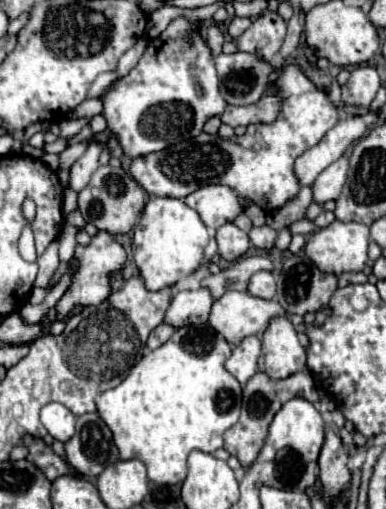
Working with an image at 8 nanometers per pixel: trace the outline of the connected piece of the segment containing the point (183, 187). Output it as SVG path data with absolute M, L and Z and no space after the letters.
M284 67L278 71L276 87L284 97L284 109L274 125L248 125L242 145L236 139L222 139L220 135L202 133L194 139L188 151L164 149L136 157L130 163L132 177L150 193L160 197L186 197L194 189L210 183L222 183L232 187L240 201L252 199L266 213L282 207L296 197L300 183L294 175L294 159L308 147L316 145L328 129L338 123L338 109L328 101L298 67Z

